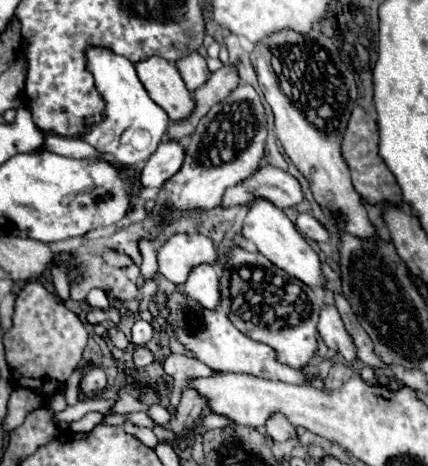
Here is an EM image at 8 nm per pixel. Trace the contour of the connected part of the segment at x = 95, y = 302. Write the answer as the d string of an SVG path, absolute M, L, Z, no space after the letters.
M92 289L88 293L88 297L86 297L86 303L91 308L102 309L102 311L106 311L110 307L110 301L108 301L108 297L106 297L106 293L102 289Z

